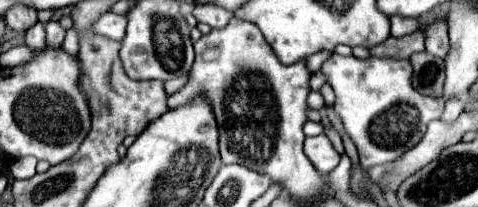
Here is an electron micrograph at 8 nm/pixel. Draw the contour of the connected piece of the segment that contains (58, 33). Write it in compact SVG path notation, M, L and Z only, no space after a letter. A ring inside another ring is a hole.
M47 22L45 24L45 30L47 30L47 42L55 48L59 48L63 44L63 38L65 38L65 28L59 24L59 22Z

